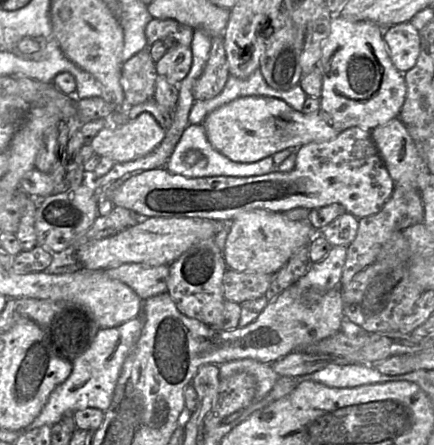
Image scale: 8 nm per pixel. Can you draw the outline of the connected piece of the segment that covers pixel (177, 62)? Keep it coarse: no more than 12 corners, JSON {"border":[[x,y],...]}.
{"border":[[191,48],[167,50],[155,63],[157,74],[171,84],[189,73]]}

